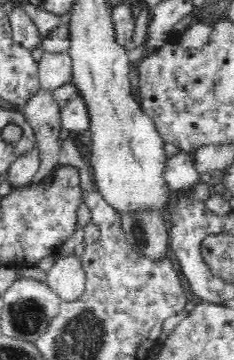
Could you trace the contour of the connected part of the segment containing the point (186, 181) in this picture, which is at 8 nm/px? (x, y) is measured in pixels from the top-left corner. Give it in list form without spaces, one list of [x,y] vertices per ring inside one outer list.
[[[180,151],[175,157],[168,158],[165,180],[169,182],[173,191],[193,186],[199,182],[194,151]]]

